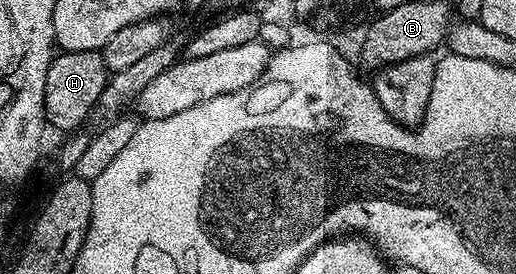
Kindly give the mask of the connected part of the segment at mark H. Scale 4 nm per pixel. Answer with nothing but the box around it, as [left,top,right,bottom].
[45,51,111,134]

